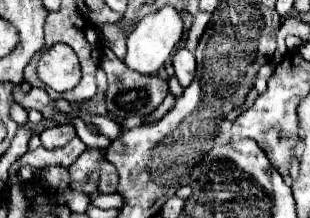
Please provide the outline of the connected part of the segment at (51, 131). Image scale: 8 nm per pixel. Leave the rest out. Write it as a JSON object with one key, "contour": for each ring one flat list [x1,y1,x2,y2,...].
{"contour":[[58,126,44,130,40,134,40,138,42,138,42,146,44,148,58,148]]}

